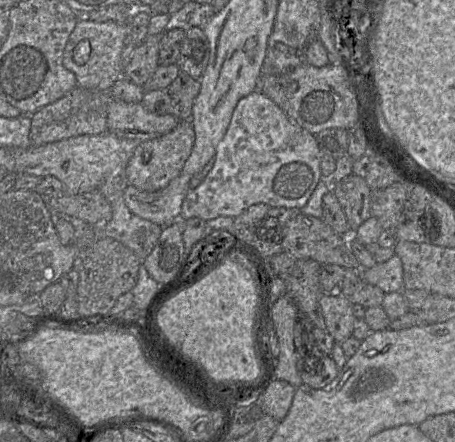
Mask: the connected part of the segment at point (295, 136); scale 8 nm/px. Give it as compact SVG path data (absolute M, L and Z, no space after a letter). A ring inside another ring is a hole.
M253 91L241 98L223 139L217 146L214 165L203 182L189 190L181 208L179 220L201 218L205 221L220 216L236 218L250 206L264 203L269 207L300 209L306 205L322 179L322 152L315 135L294 123L286 113L261 91Z

